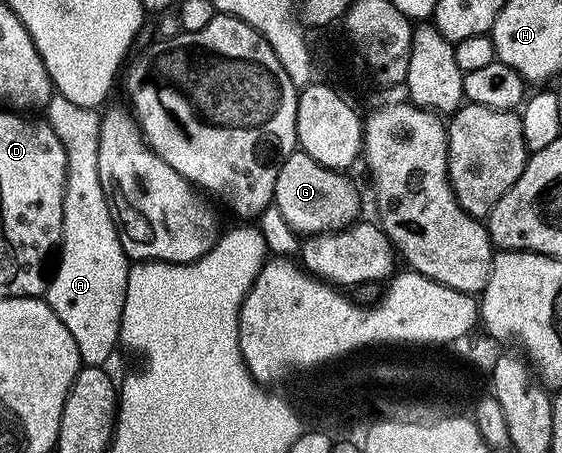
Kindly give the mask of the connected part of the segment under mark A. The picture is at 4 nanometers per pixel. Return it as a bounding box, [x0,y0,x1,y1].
[43,99,131,367]

